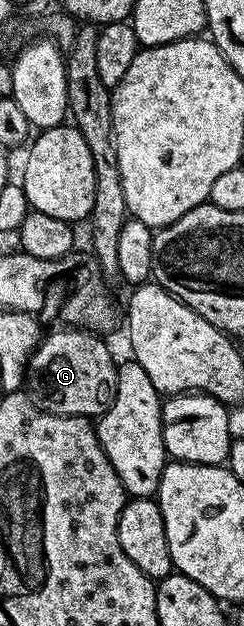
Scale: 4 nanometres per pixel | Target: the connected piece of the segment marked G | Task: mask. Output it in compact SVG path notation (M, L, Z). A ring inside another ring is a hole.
M73 329L49 331L43 337L26 366L24 386L34 403L50 414L101 416L114 403L118 366L97 333Z

